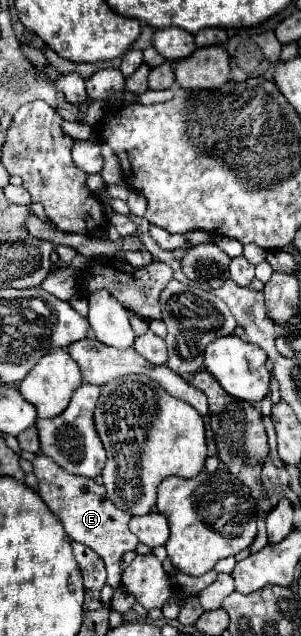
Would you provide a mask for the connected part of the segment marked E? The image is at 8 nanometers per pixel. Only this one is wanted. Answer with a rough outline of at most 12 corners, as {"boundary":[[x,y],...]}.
{"boundary":[[33,460],[39,496],[69,538],[103,558],[121,586],[119,560],[139,540],[129,512],[103,486]]}

